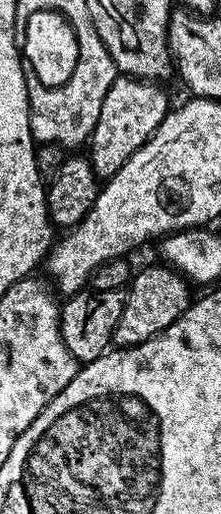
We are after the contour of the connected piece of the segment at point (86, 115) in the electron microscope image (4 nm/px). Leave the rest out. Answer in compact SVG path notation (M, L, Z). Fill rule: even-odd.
M76 20L76 26L80 30L80 40L86 46L86 40L90 36L90 58L82 58L74 80L66 88L56 90L44 90L32 82L30 72L24 72L26 87L32 88L28 92L30 101L30 135L35 143L61 146L67 152L74 152L77 146L85 147L90 141L90 133L96 128L96 120L100 120L100 107L104 105L104 96L108 96L108 88L112 88L115 78L119 77L120 71L114 66L112 56L108 48L104 48L104 40L93 26L91 30L86 28L86 22Z

